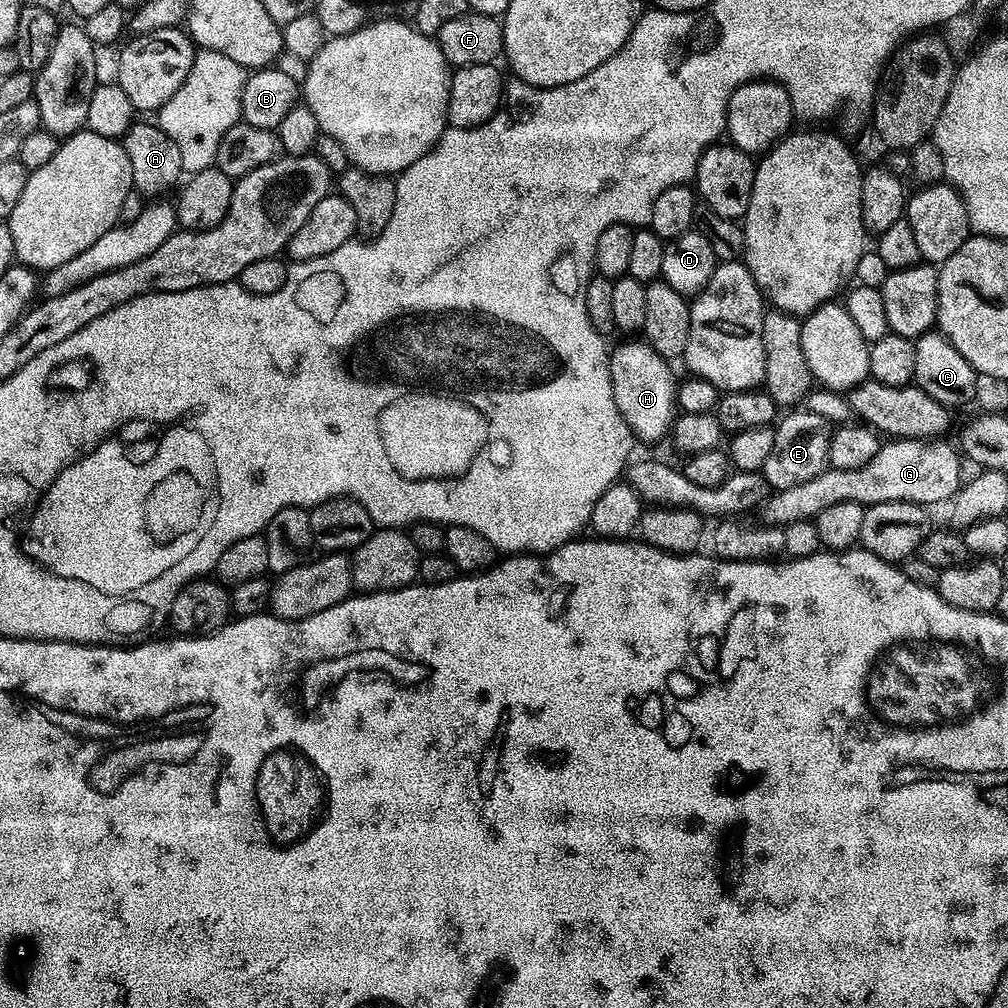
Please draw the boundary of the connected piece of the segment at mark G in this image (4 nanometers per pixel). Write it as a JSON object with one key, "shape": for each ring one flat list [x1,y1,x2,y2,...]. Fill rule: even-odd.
{"shape":[[940,438,931,440,889,439,881,443,878,454,854,470,842,470,831,466,822,474,814,474,798,486,790,486,781,492,773,491,762,505,763,523,783,526,798,520,815,521,822,510,838,506,838,502,858,502,862,505,881,504,882,502,914,502,931,506,951,501,960,491,960,460,962,456]]}

